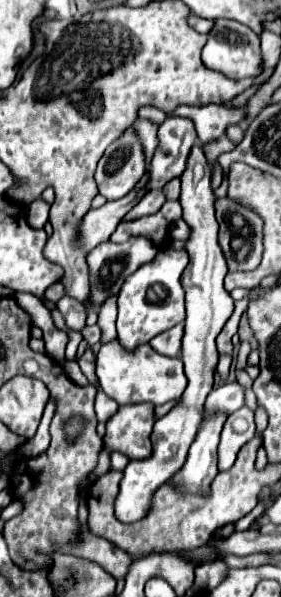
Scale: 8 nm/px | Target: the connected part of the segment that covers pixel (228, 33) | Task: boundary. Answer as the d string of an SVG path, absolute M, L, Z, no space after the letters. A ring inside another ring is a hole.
M217 19L215 27L209 33L209 41L203 49L203 63L211 69L225 73L231 79L245 79L245 77L255 79L263 73L259 35L255 35L255 31L251 31L247 25L241 25L237 21Z

